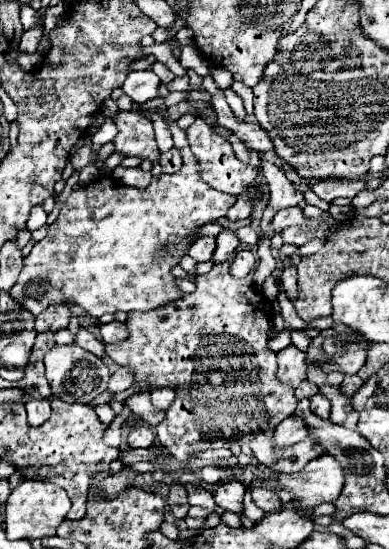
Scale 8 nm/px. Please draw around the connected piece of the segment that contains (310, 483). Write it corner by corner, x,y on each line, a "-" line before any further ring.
321,455
313,463
305,465
305,471
297,475
277,475
277,485
297,499
293,501
297,509
305,511
321,503
333,503
343,489
345,473
333,455

